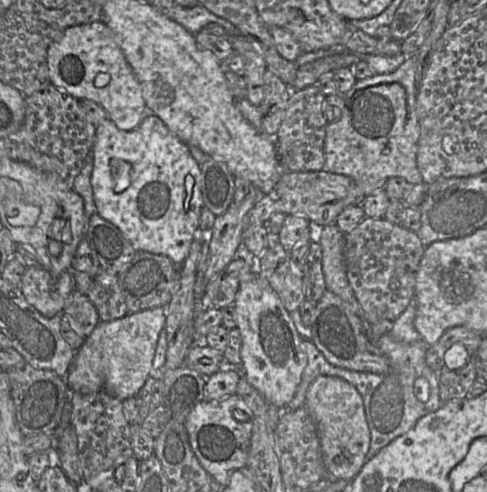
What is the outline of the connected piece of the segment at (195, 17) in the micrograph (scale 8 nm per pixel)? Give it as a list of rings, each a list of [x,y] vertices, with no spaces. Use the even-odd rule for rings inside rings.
[[[200,3],[193,7],[184,7],[176,4],[171,11],[171,19],[182,25],[193,35],[210,23],[222,26],[227,33],[226,36],[242,35],[239,29],[231,22],[213,14]]]

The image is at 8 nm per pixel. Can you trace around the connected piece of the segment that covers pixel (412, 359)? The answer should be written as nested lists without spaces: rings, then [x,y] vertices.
[[[389,333],[381,336],[375,345],[387,357],[390,370],[387,374],[351,371],[330,364],[311,340],[303,339],[302,351],[307,355],[307,365],[295,395],[284,410],[296,410],[305,406],[306,392],[320,375],[339,377],[352,384],[360,393],[370,431],[370,446],[366,461],[395,438],[409,431],[423,416],[437,411],[441,405],[439,375],[426,363],[427,344],[418,341],[406,343],[395,340]]]

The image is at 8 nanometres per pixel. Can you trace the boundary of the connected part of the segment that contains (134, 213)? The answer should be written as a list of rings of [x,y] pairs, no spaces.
[[[148,115],[144,117],[139,126],[131,131],[120,130],[111,119],[105,118],[96,126],[92,153],[94,165],[91,174],[91,185],[93,189],[94,202],[97,208],[96,213],[98,213],[103,219],[114,224],[122,232],[123,236],[132,244],[133,248],[137,252],[162,254],[169,257],[178,266],[182,266],[189,253],[191,244],[194,241],[195,231],[199,228],[201,210],[204,207],[200,189],[201,167],[191,155],[188,145],[174,135],[167,128],[165,123],[156,115]]]

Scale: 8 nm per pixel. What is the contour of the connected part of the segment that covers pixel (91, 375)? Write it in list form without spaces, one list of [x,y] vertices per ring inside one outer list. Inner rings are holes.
[[[166,307],[129,313],[112,321],[100,321],[76,352],[66,383],[71,392],[104,391],[124,401],[135,397],[150,372],[160,332],[166,325]]]

